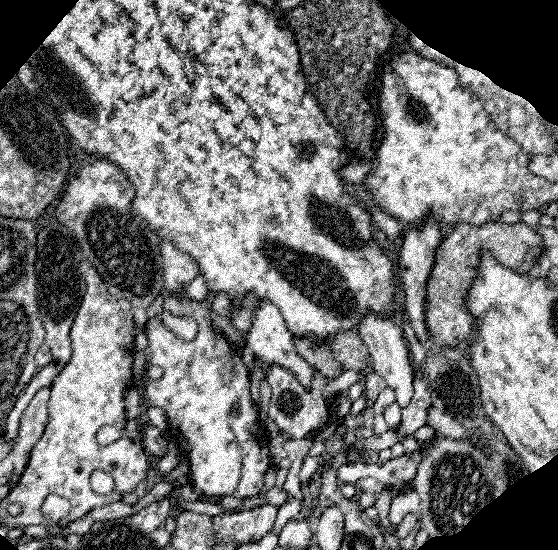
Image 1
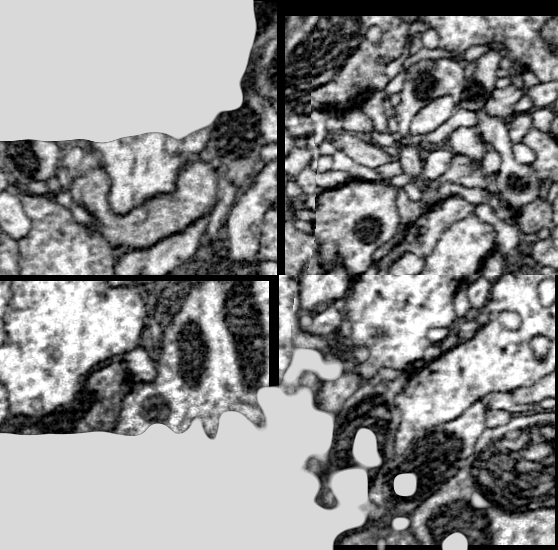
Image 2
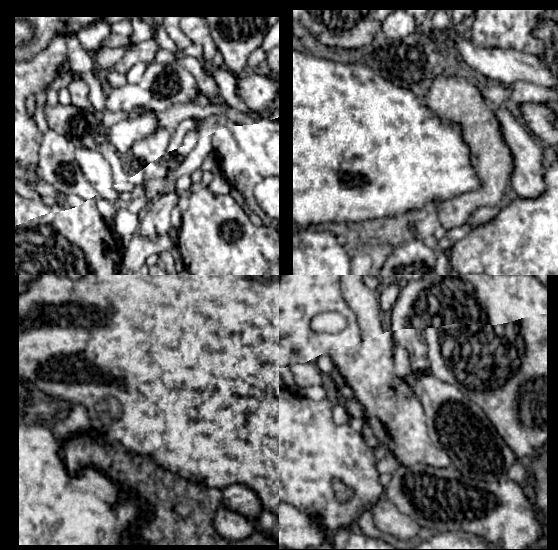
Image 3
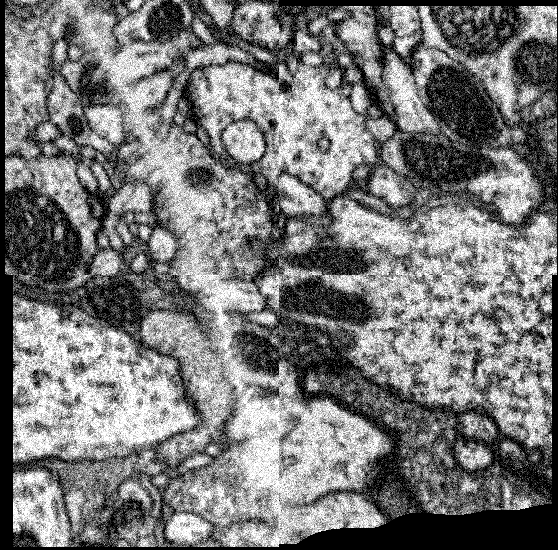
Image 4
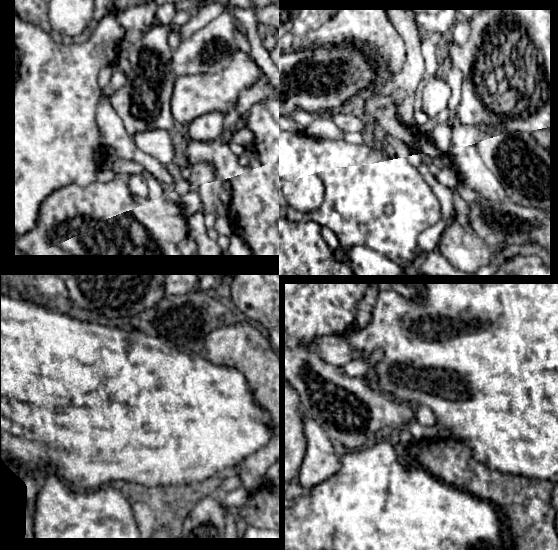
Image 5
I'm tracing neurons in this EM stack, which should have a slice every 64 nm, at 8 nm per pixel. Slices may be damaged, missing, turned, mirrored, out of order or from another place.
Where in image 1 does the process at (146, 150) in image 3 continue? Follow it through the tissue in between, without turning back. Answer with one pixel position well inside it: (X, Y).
(209, 543)

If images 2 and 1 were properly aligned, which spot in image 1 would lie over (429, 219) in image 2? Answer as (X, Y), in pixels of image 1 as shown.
(257, 453)

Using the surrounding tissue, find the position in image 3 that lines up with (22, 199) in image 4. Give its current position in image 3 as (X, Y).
(45, 238)

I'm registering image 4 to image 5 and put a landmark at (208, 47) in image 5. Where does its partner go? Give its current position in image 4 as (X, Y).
(158, 14)

